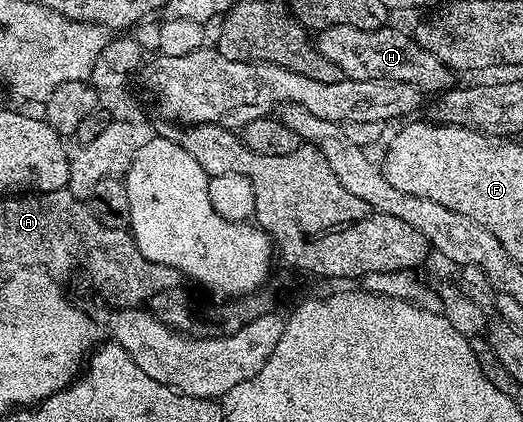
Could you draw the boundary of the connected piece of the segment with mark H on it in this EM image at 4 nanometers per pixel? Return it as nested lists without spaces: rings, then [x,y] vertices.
[[[336,24],[317,35],[316,49],[352,80],[404,80],[404,84],[416,84],[423,92],[443,92],[455,85],[455,71],[432,56],[432,52],[423,48],[407,31],[405,34],[402,30],[390,29],[389,25],[381,26],[379,30],[365,30]]]

